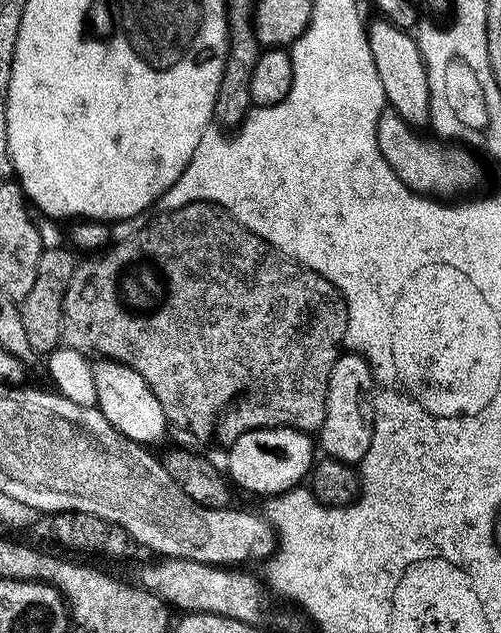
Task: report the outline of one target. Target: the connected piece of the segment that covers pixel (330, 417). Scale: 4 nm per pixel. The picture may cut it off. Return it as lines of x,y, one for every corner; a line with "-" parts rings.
351,351
341,352
334,367
330,367
330,383
326,391
326,419
322,419
322,427
318,430
319,448
321,445
327,456
339,461
359,463
366,451
370,451
374,427
373,396
372,369
368,366
367,359

